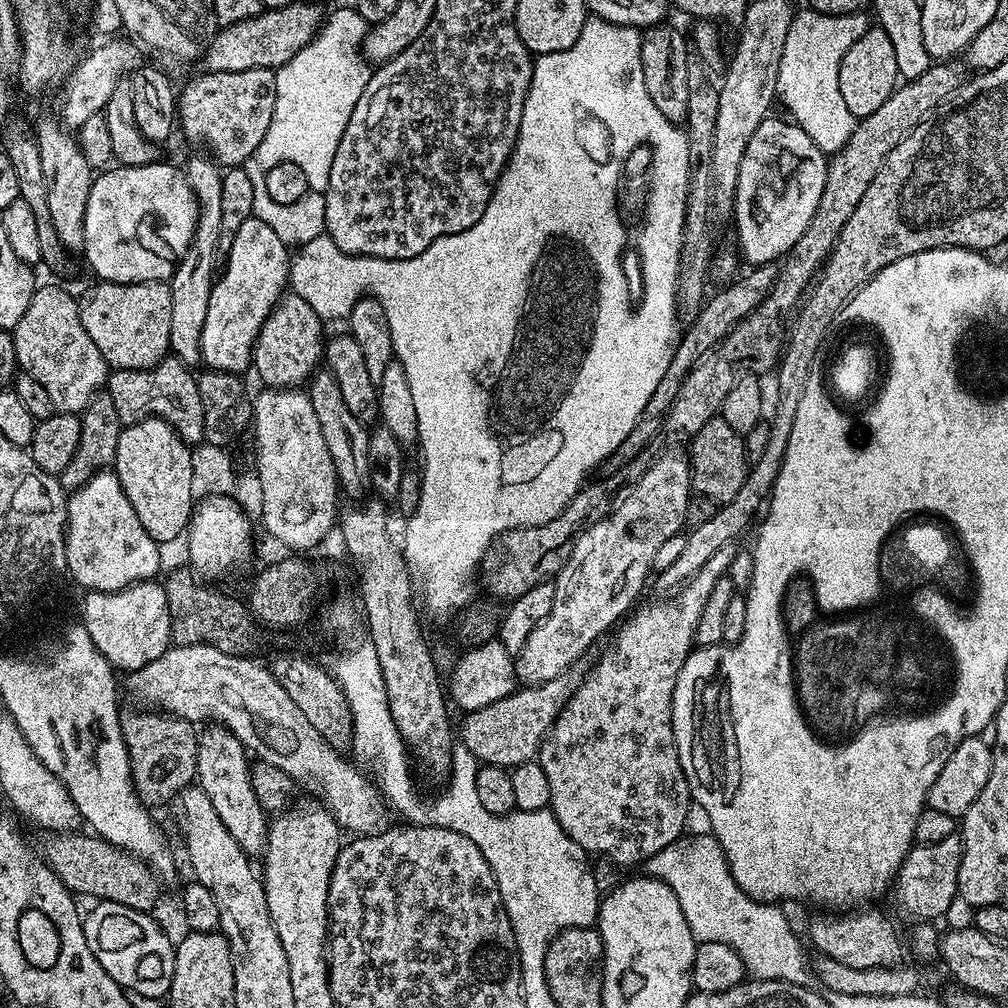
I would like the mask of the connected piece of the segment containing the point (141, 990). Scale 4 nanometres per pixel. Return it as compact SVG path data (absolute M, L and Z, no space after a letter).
M109 900L97 903L92 913L83 917L86 942L98 958L102 970L114 978L120 987L138 996L149 996L155 1000L167 997L174 978L176 949L174 940L151 919L149 913L139 912Z

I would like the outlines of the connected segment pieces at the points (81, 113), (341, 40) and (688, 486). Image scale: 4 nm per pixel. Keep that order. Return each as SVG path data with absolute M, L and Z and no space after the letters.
M108 38L100 42L104 44L98 45L80 65L77 63L71 69L73 70L72 77L64 86L64 101L60 104L61 117L59 116L59 119L65 128L78 130L82 122L87 122L94 114L103 112L106 102L110 102L110 94L114 92L114 86L135 72L141 63L141 49L131 39L120 39Z
M355 7L336 8L316 37L290 62L275 69L274 118L270 118L270 130L266 130L254 157L265 170L278 162L294 162L306 174L311 191L323 193L328 189L330 165L338 142L342 142L342 130L346 130L346 122L350 122L350 114L354 114L354 106L368 85L370 68L362 59L362 49L369 27Z
M668 452L649 463L640 479L627 489L626 495L606 518L602 518L576 537L576 545L566 566L554 577L556 589L554 606L550 606L550 614L532 631L530 638L526 638L526 646L522 646L519 656L515 657L516 679L521 685L535 686L542 682L550 682L550 678L558 678L558 674L568 671L579 661L576 659L608 627L611 629L641 599L640 591L643 590L648 576L650 580L653 575L654 554L658 554L658 549L661 548L662 542L666 542L666 538L681 535L680 527L688 516L688 495L691 497L693 492L692 465L689 457Z

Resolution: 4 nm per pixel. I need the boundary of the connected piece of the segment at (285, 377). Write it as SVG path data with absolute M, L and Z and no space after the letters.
M291 290L285 291L276 307L262 322L262 330L252 348L251 367L256 368L260 380L268 388L296 388L307 385L321 367L326 343L325 321L314 309Z

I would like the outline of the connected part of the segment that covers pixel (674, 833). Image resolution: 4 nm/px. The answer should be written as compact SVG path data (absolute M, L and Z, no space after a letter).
M735 543L722 546L722 550L717 550L706 566L698 570L695 578L675 594L656 598L660 600L652 600L649 604L641 603L615 629L617 632L612 645L601 654L600 661L592 669L587 669L583 682L572 693L568 705L558 714L548 737L542 742L538 763L542 770L546 770L546 782L550 782L550 809L562 830L571 840L578 842L584 852L600 852L596 854L610 858L616 866L640 866L663 847L685 835L688 804L693 803L693 798L674 738L674 686L678 682L678 674L682 674L686 658L694 651L696 627L698 618L702 618L702 609L710 599L718 578L727 576L737 551Z

